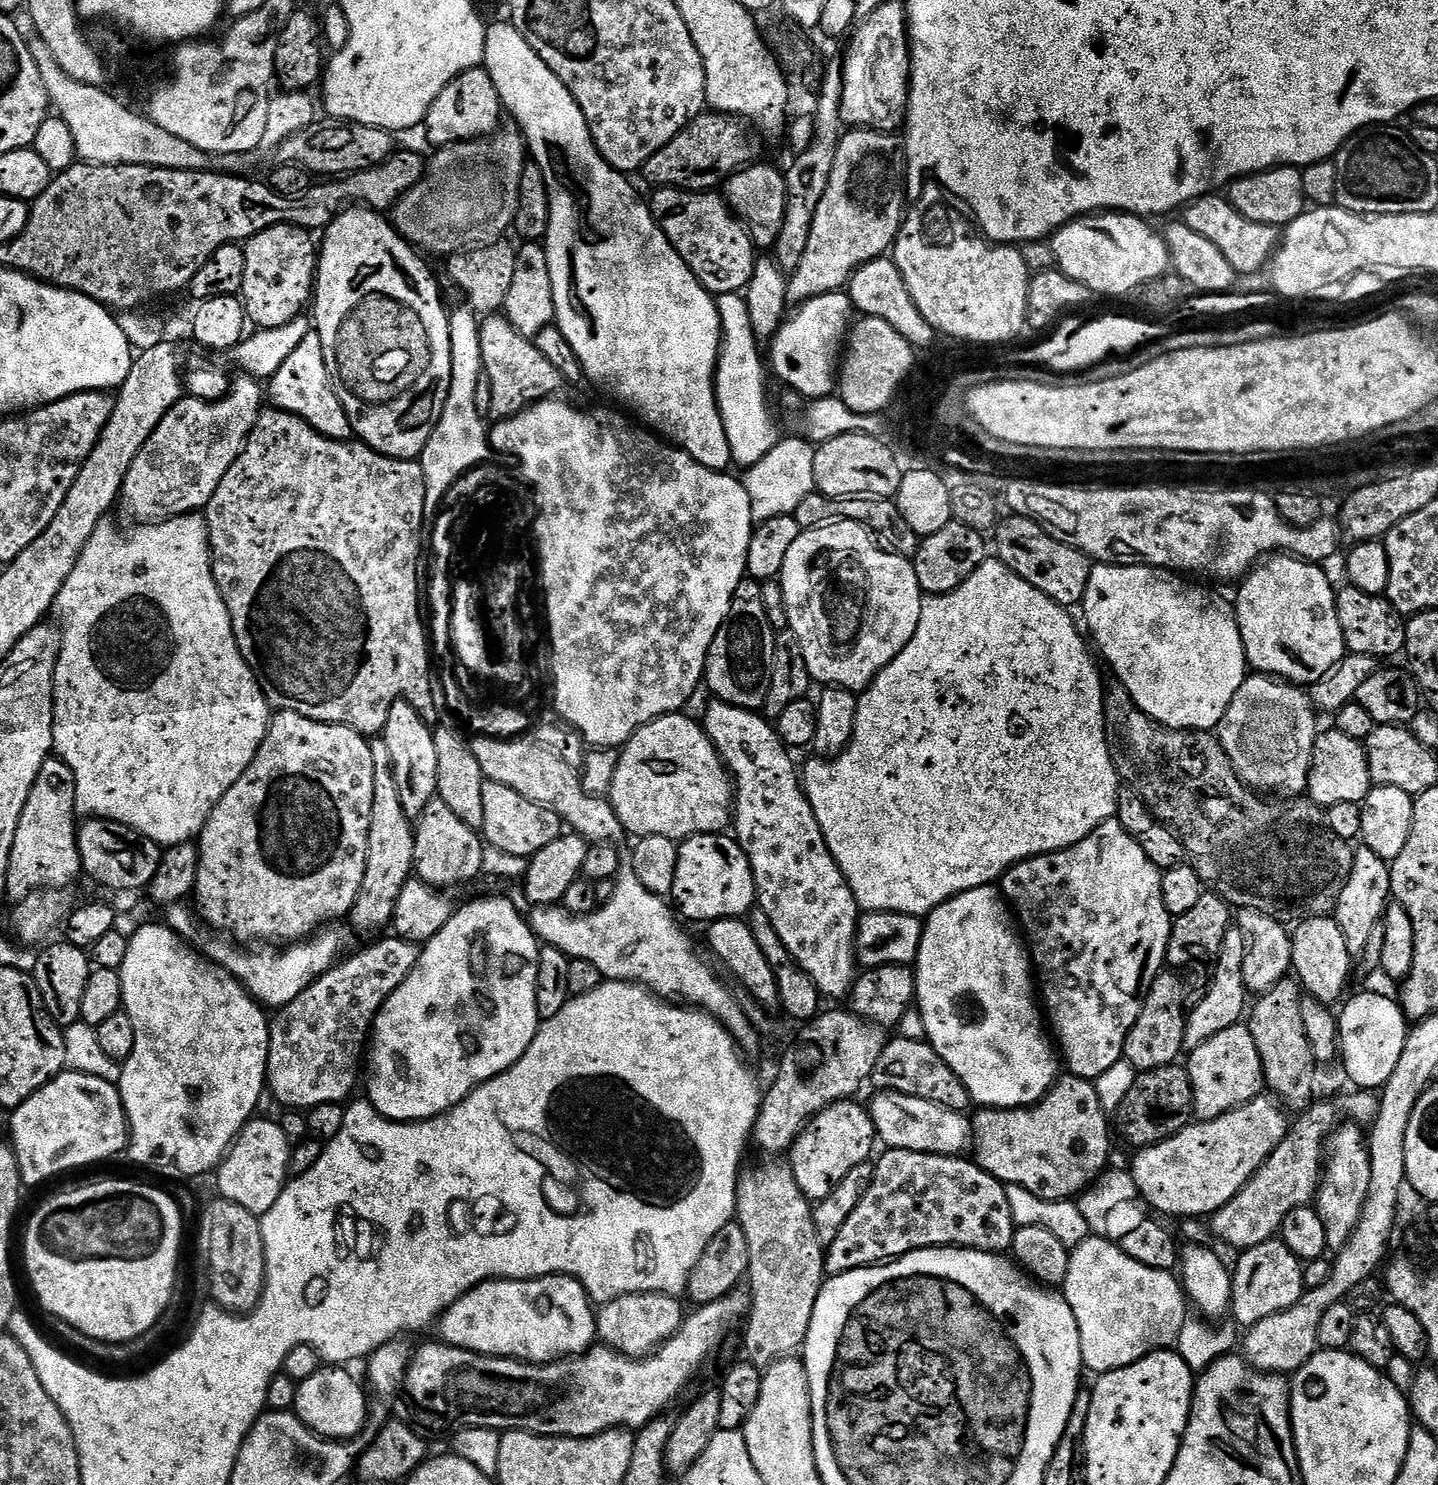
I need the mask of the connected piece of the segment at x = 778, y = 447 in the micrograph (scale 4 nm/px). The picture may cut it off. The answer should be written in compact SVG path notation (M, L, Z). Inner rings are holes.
M783 437L775 444L766 457L754 467L743 471L742 479L750 497L751 518L753 523L764 523L770 518L793 515L799 503L815 491L814 458L816 448L805 437Z

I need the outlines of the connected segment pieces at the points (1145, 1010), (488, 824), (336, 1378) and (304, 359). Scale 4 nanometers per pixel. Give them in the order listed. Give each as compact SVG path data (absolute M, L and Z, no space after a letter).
M1170 970L1161 971L1160 975L1154 978L1148 993L1144 996L1142 1010L1130 1034L1126 1034L1124 1059L1127 1060L1128 1065L1136 1069L1137 1073L1149 1072L1155 1068L1164 1068L1167 1064L1177 1063L1185 1051L1186 1007L1184 1008L1184 988L1180 985L1179 978L1181 979L1179 975Z
M485 780L482 786L482 805L485 818L483 839L487 847L502 850L502 854L518 854L531 858L562 834L562 821L558 814L554 814L554 810L544 804L530 802L530 798L522 798L518 790L502 786L502 782Z
M324 1366L320 1371L306 1378L299 1383L296 1391L296 1402L294 1412L297 1412L299 1423L312 1429L317 1436L322 1436L326 1440L335 1440L337 1442L351 1441L351 1436L356 1436L368 1424L368 1396L364 1393L365 1385L355 1380L348 1373L349 1369L344 1366Z
M315 330L306 334L294 354L290 354L286 362L282 362L278 374L274 374L267 385L266 392L275 407L282 412L293 412L302 417L315 432L329 436L332 440L353 439L352 423L348 420L348 412L342 406L338 394L332 388L332 376L326 366L324 347Z

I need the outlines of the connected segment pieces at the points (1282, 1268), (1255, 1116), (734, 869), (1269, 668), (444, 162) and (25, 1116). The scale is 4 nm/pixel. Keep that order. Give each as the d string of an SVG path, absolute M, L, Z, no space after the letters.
M1273 1238L1239 1253L1240 1261L1232 1272L1231 1315L1240 1326L1251 1326L1270 1318L1304 1297L1304 1264L1293 1254L1283 1240Z
M1261 1094L1218 1118L1189 1123L1170 1138L1139 1149L1131 1157L1130 1173L1149 1209L1157 1208L1164 1216L1208 1218L1243 1190L1248 1179L1263 1166L1265 1158L1282 1142L1289 1127L1289 1117L1280 1101L1271 1094Z
M728 834L690 836L679 845L678 870L671 899L685 921L711 922L722 918L747 917L756 904L756 883L750 862L740 845Z
M1272 554L1244 577L1240 593L1234 599L1236 621L1242 634L1244 653L1249 669L1265 676L1275 676L1297 686L1317 684L1328 675L1346 655L1342 626L1338 626L1336 613L1337 589L1332 588L1325 569L1287 554Z
M504 126L479 140L449 144L435 155L424 177L391 209L396 231L417 249L437 252L441 258L503 241L515 225L522 174L530 160L524 133L516 126Z
M63 1071L49 1084L30 1094L26 1102L11 1109L12 1140L21 1181L44 1184L63 1172L100 1164L128 1147L130 1133L128 1115L120 1097L119 1087L90 1074Z

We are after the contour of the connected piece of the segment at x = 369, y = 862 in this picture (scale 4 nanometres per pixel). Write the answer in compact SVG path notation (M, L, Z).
M383 739L371 741L374 758L374 810L370 810L370 834L366 846L366 874L358 898L350 913L350 921L360 932L372 932L375 928L387 929L392 923L394 906L402 886L413 875L414 831L413 821L402 810L402 798L398 798L398 786L392 773L390 750Z

